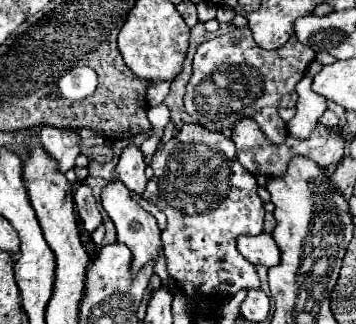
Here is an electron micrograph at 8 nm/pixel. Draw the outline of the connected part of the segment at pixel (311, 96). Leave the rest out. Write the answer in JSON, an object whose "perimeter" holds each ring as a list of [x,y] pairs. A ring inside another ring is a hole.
{"perimeter":[[[303,77],[297,83],[297,93],[299,93],[299,101],[297,101],[297,113],[295,117],[289,121],[287,129],[293,137],[297,139],[307,139],[311,135],[311,131],[315,129],[319,117],[325,113],[327,109],[327,99],[323,95],[317,95],[311,89],[311,79]]]}

